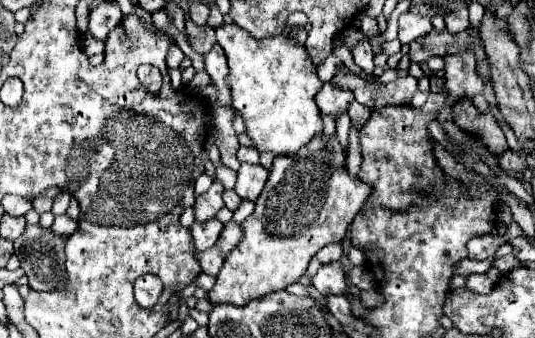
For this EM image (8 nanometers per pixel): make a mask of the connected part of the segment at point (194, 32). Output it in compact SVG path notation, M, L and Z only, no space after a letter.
M191 20L185 22L185 34L187 34L191 48L199 54L205 54L207 50L211 50L211 46L217 42L215 30L211 26L197 26Z

